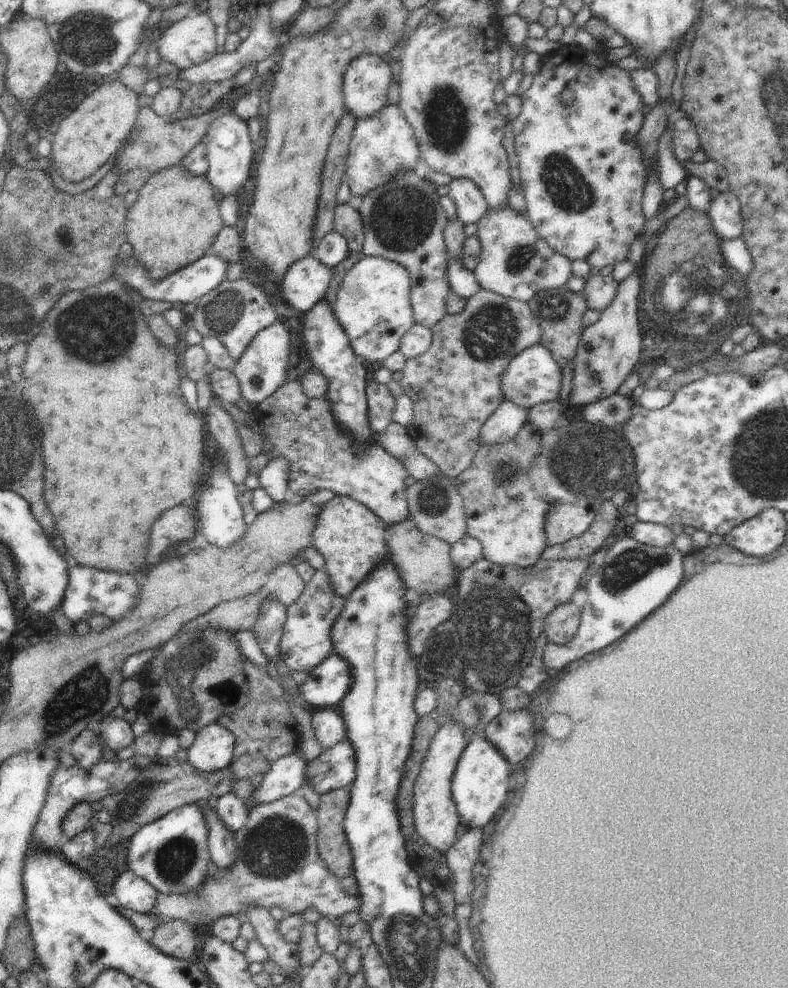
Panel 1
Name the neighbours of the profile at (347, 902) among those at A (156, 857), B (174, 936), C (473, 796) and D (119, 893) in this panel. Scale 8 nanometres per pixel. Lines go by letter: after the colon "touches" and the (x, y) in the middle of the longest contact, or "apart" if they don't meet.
A: touches (182, 893)
B: touches (177, 919)
C: apart
D: touches (154, 902)

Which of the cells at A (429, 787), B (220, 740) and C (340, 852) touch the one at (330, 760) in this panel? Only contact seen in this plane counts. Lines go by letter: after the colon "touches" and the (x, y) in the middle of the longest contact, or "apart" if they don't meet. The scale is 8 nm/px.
A: apart
B: apart
C: touches (335, 788)

